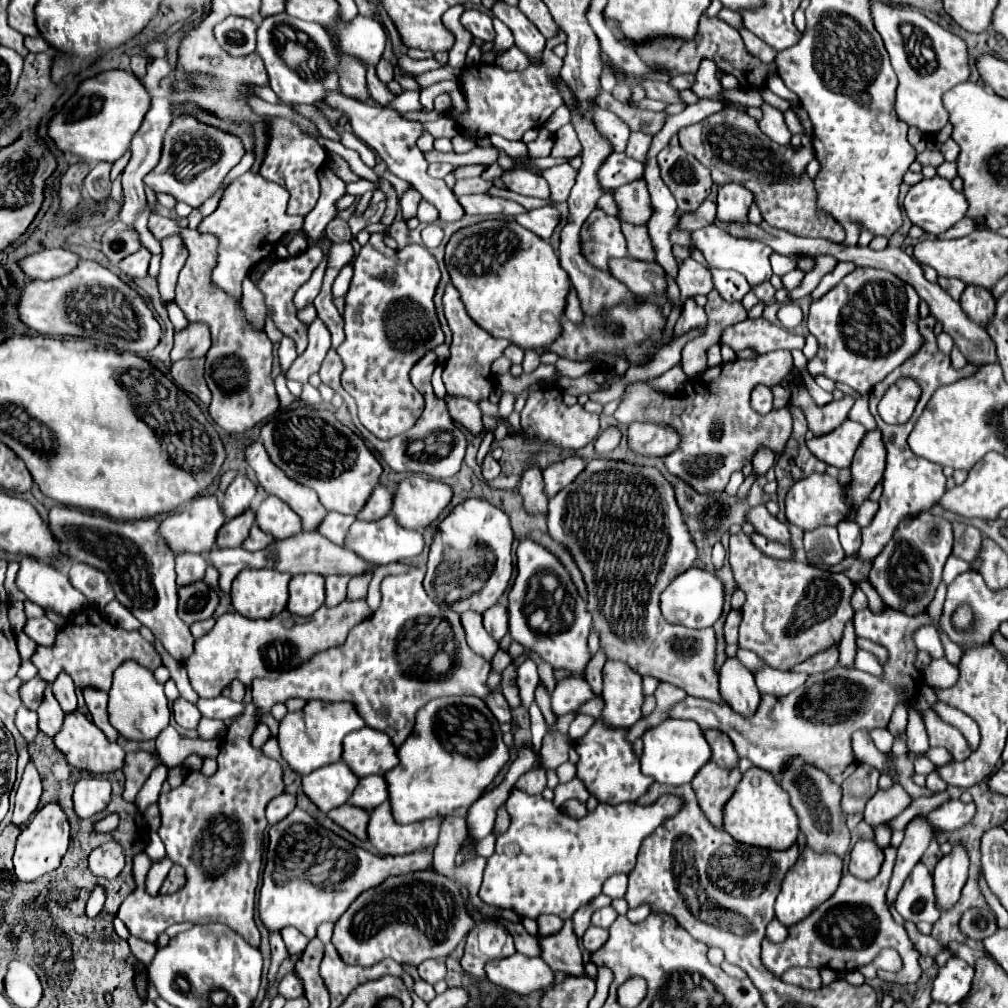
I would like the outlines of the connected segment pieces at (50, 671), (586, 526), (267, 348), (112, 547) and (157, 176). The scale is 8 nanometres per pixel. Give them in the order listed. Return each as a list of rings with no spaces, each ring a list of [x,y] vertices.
[[[83,609],[69,619],[69,623],[57,633],[57,639],[51,647],[37,647],[31,657],[37,673],[43,681],[53,683],[53,679],[63,671],[67,673],[79,689],[97,687],[109,691],[111,675],[123,661],[137,661],[147,669],[157,669],[161,665],[159,653],[141,637],[139,631],[125,631],[121,627],[109,625],[97,609]]]
[[[593,459],[585,465],[581,475],[577,475],[577,479],[569,483],[569,487],[565,487],[565,491],[559,491],[553,499],[549,499],[547,525],[549,533],[571,549],[577,565],[581,567],[583,579],[589,589],[587,609],[593,615],[593,627],[601,633],[601,649],[607,653],[607,657],[629,663],[629,667],[641,675],[677,685],[693,697],[725,703],[721,701],[719,677],[713,669],[713,629],[707,627],[701,631],[689,631],[687,627],[661,623],[661,613],[657,611],[659,593],[677,575],[693,567],[697,559],[697,549],[689,539],[689,531],[683,523],[679,505],[673,495],[673,487],[665,481],[665,477],[651,467]]]
[[[151,209],[149,215],[149,231],[159,241],[177,233],[189,251],[187,263],[179,273],[175,303],[191,323],[207,323],[211,329],[211,347],[205,361],[205,377],[213,393],[213,401],[209,405],[211,419],[229,433],[243,433],[255,427],[263,419],[271,417],[279,407],[271,379],[271,341],[265,333],[255,333],[251,325],[245,329],[243,309],[233,307],[221,291],[213,291],[213,287],[209,287],[209,267],[213,267],[213,249],[217,249],[217,238],[201,234],[197,229],[181,227],[177,221],[161,217],[155,209]]]
[[[55,505],[49,511],[49,531],[59,543],[59,551],[69,561],[83,561],[101,569],[109,577],[117,601],[131,609],[131,613],[151,629],[163,643],[167,653],[185,661],[193,653],[193,635],[177,615],[177,583],[175,583],[175,555],[159,535],[157,519],[115,521],[105,515],[85,513],[75,507]]]
[[[177,115],[169,127],[169,135],[165,137],[161,161],[151,173],[145,175],[145,185],[191,207],[199,207],[221,187],[225,175],[241,161],[243,155],[245,149],[239,137],[209,125],[201,125],[189,115]]]

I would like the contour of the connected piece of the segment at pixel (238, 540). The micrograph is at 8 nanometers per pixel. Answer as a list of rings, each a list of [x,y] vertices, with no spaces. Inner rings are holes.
[[[249,509],[245,513],[241,513],[239,517],[231,519],[225,523],[225,527],[221,527],[221,531],[217,533],[217,541],[215,547],[217,549],[231,549],[231,547],[241,547],[241,543],[247,539],[249,529],[255,521],[255,513]]]

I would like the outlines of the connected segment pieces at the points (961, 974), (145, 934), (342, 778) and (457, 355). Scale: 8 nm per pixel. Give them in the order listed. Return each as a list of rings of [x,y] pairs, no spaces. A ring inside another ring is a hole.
[[[951,957],[941,969],[933,983],[933,1001],[953,1005],[961,1001],[969,993],[973,981],[973,967],[969,967],[963,959]]]
[[[249,703],[245,711],[229,725],[227,735],[219,743],[219,767],[215,775],[207,777],[201,771],[187,771],[179,789],[171,789],[165,796],[159,796],[157,803],[158,807],[161,803],[161,827],[157,833],[167,847],[167,855],[177,865],[183,861],[181,867],[185,869],[187,881],[185,887],[173,895],[153,897],[145,891],[145,875],[149,871],[147,857],[133,857],[133,879],[137,887],[121,903],[117,913],[133,937],[155,945],[159,935],[173,923],[191,921],[197,925],[219,921],[239,933],[253,947],[259,947],[254,913],[263,857],[263,835],[269,825],[265,819],[265,807],[285,789],[281,765],[251,745],[251,735],[257,725],[255,721],[259,719],[261,715],[257,707]]]
[[[339,761],[305,775],[303,791],[323,813],[329,813],[349,801],[357,783],[359,777],[343,761]]]
[[[449,283],[445,287],[445,295],[443,295],[443,309],[445,309],[445,319],[453,331],[453,343],[451,343],[451,357],[445,363],[445,371],[443,371],[443,383],[447,387],[447,393],[453,395],[461,395],[473,401],[479,399],[487,399],[489,391],[493,389],[493,379],[491,379],[491,363],[495,359],[499,359],[505,351],[505,347],[509,345],[509,341],[505,339],[495,339],[491,337],[487,331],[483,331],[465,311],[461,299],[459,299],[459,291]]]

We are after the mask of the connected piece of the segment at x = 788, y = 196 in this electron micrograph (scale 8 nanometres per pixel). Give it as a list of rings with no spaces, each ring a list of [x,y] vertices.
[[[721,109],[701,123],[681,129],[679,145],[711,169],[717,185],[737,179],[739,183],[745,183],[745,187],[751,187],[761,215],[771,227],[785,229],[801,237],[823,237],[833,243],[841,243],[841,225],[833,223],[829,215],[817,215],[815,209],[817,193],[813,191],[813,179],[805,173],[807,163],[813,159],[813,149],[793,151],[791,145],[777,147],[777,143],[769,143],[769,139],[761,135],[757,121],[749,117],[745,109]]]

